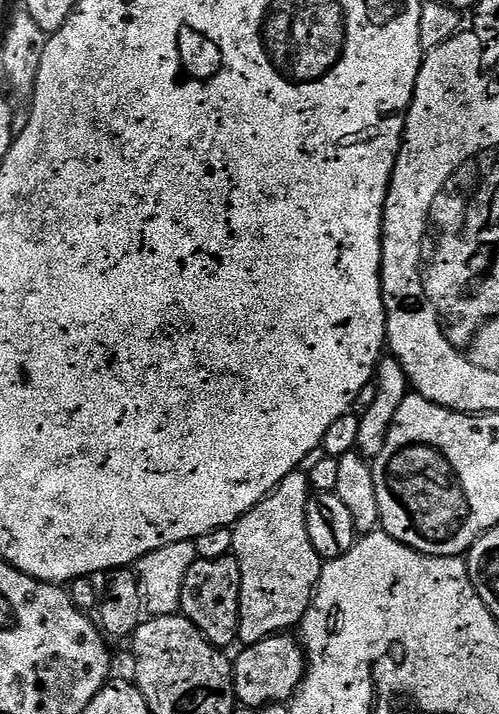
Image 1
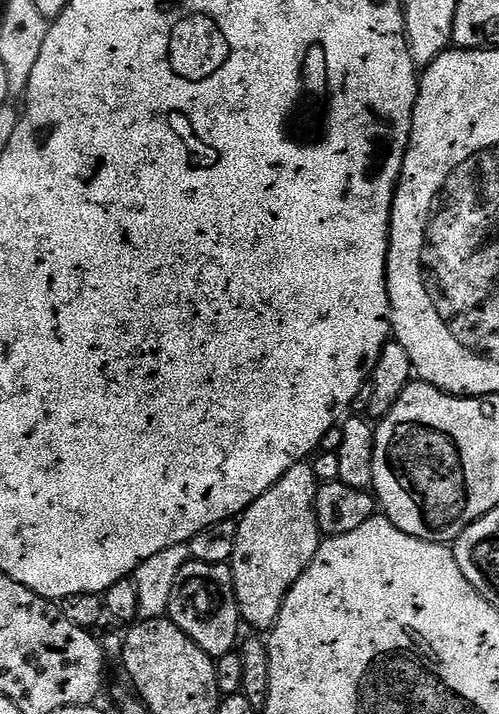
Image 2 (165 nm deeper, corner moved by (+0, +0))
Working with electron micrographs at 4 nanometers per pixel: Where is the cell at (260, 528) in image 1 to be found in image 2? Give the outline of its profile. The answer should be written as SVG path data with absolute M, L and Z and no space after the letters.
M311 463L295 464L266 494L262 494L254 503L241 512L238 517L238 542L234 546L231 558L234 590L240 607L240 619L252 628L270 630L276 624L278 614L284 605L286 594L302 578L302 574L310 566L314 554L320 549L320 527L316 521L316 489L318 481Z

